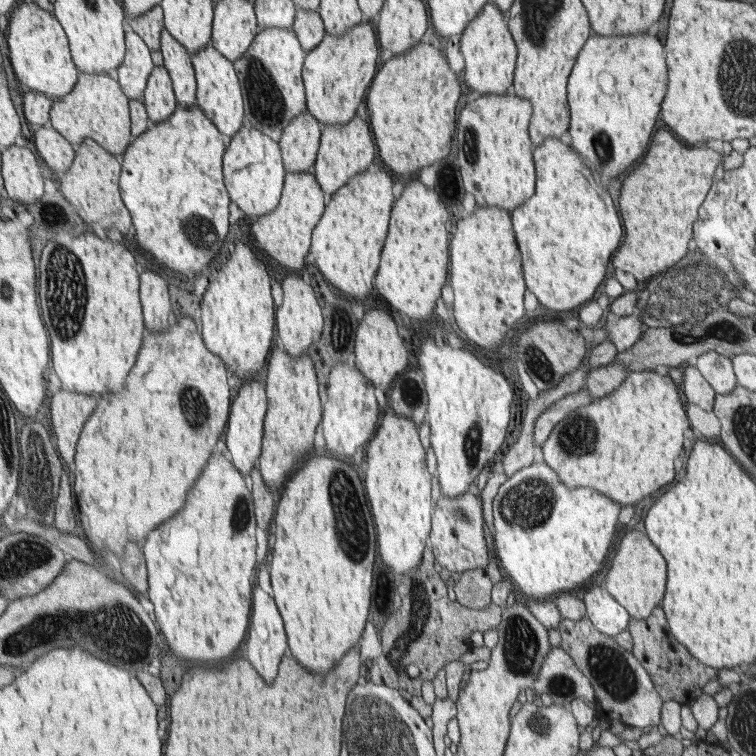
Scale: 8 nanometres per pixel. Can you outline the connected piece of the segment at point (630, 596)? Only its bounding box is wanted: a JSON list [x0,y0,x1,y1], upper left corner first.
[606,531,668,619]

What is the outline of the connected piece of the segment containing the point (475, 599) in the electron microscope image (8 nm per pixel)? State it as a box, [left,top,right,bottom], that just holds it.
[454,569,493,609]

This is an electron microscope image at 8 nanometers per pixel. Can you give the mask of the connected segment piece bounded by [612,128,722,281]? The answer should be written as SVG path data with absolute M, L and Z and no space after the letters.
M668 128L660 129L654 135L654 142L650 143L649 154L638 162L634 170L630 170L628 180L621 188L619 204L622 210L622 219L625 220L626 240L622 248L614 255L612 264L630 274L634 274L637 281L648 281L648 278L657 276L660 270L674 266L688 254L688 244L693 239L693 226L700 218L701 205L709 191L713 189L714 172L720 164L722 156L712 148L703 145L691 146L684 141L676 139Z

